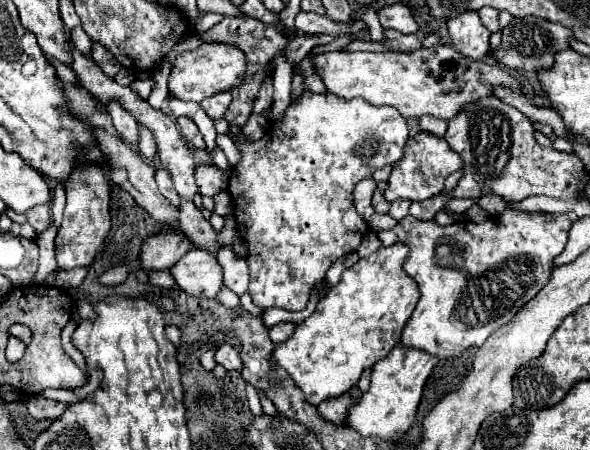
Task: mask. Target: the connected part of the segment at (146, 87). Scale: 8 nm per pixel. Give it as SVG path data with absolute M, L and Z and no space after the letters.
M150 75L150 77L146 77L146 79L138 79L138 81L134 83L134 89L136 89L136 93L138 93L142 99L148 99L148 95L150 95L152 89L154 89L154 85L156 85L154 75Z

